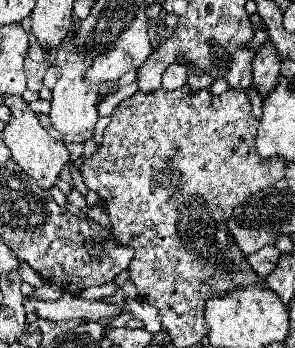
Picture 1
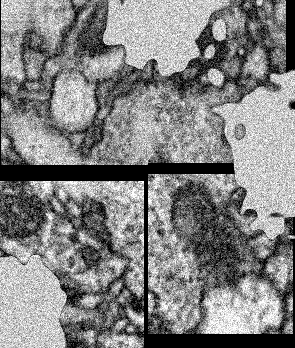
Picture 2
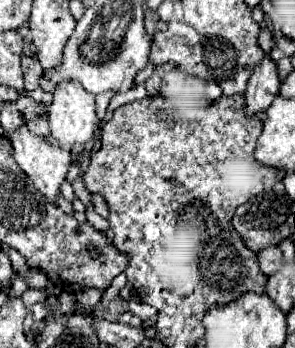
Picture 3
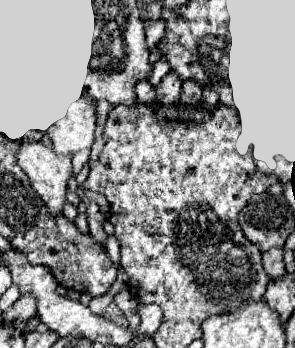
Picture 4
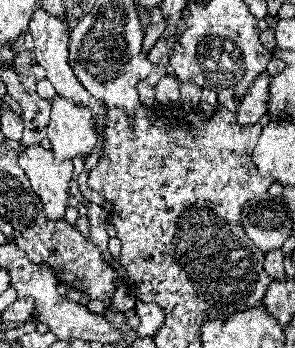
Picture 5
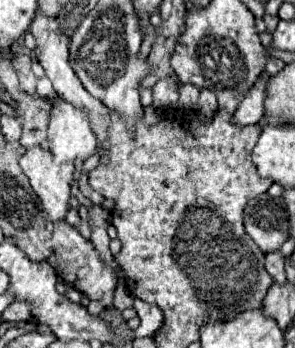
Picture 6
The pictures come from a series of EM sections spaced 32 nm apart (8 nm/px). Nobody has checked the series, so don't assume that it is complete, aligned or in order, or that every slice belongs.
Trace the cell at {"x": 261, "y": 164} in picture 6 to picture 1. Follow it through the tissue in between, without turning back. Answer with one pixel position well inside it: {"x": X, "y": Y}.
{"x": 285, "y": 132}

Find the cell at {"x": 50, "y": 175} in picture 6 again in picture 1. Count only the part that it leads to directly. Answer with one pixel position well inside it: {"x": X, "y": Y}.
{"x": 42, "y": 157}

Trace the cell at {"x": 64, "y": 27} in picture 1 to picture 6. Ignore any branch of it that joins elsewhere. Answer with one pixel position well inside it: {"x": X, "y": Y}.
{"x": 53, "y": 51}

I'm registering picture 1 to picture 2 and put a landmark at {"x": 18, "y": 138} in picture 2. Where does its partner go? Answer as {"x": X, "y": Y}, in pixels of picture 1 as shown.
{"x": 18, "y": 148}

